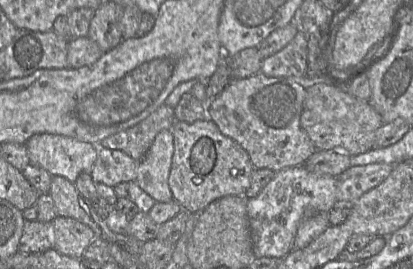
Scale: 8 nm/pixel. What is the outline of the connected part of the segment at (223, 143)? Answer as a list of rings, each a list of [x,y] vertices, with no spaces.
[[[212,120],[175,121],[172,134],[174,153],[168,184],[173,200],[182,210],[199,214],[215,200],[245,194],[254,169],[250,157],[237,142],[223,135]]]

